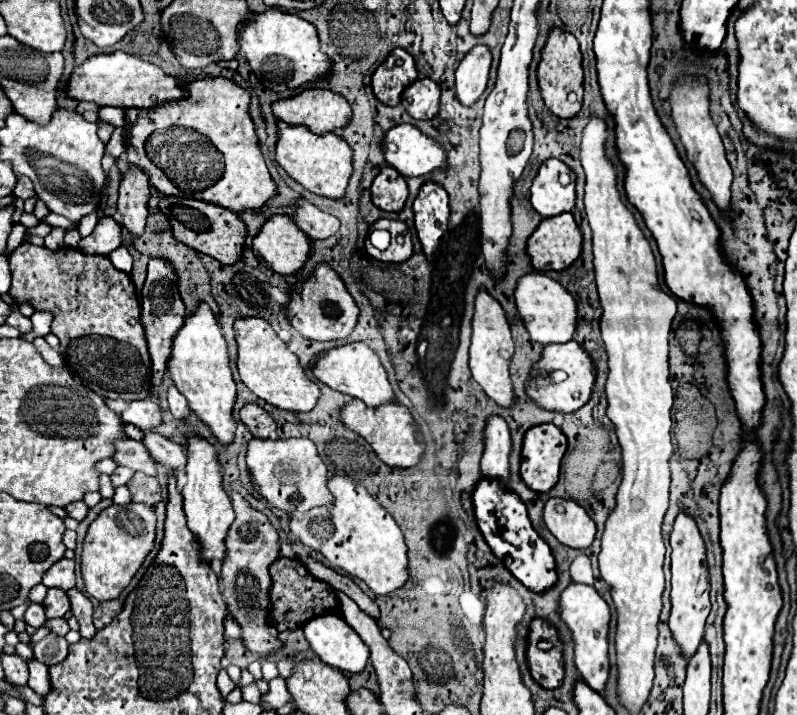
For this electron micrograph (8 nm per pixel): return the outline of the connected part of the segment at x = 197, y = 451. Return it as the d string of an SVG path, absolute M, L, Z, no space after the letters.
M192 436L188 438L188 464L186 464L186 486L182 490L184 498L184 514L186 514L186 524L190 532L196 536L196 542L200 546L200 558L204 562L212 560L224 560L226 558L226 532L234 520L234 510L228 494L222 488L222 466L218 464L216 452L212 444L206 440Z

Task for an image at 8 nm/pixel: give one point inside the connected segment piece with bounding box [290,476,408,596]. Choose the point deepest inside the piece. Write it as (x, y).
(356, 534)

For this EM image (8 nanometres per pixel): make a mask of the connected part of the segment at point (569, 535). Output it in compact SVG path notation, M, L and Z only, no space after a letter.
M552 498L544 508L544 522L548 530L568 548L586 550L596 536L596 524L588 512L574 500Z

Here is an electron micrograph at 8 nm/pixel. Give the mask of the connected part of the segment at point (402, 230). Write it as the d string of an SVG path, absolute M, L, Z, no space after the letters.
M382 218L378 222L374 222L372 226L374 230L388 230L390 232L390 246L386 250L378 250L370 244L370 240L366 240L366 252L378 260L378 262L386 262L386 264L402 264L412 256L412 244L410 244L410 230L404 222L400 220L390 220L390 218Z

